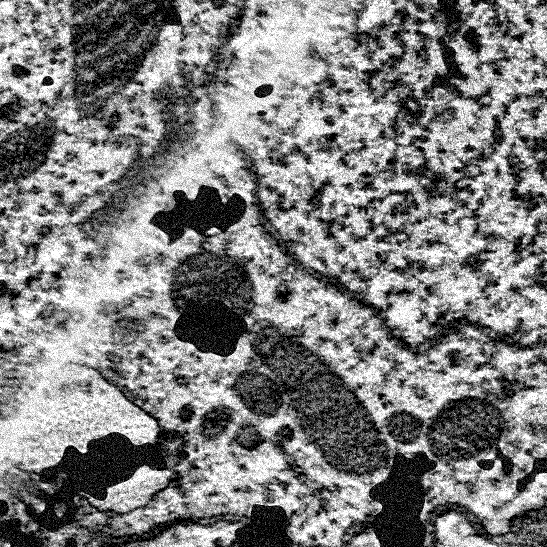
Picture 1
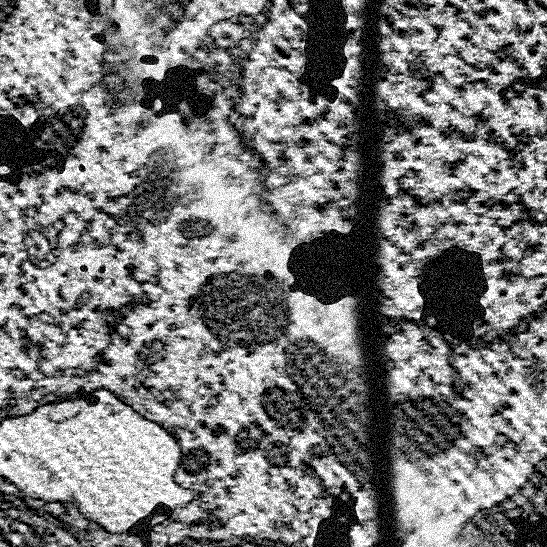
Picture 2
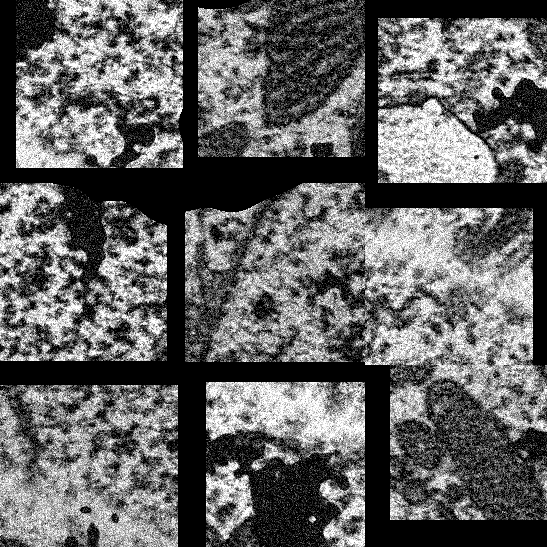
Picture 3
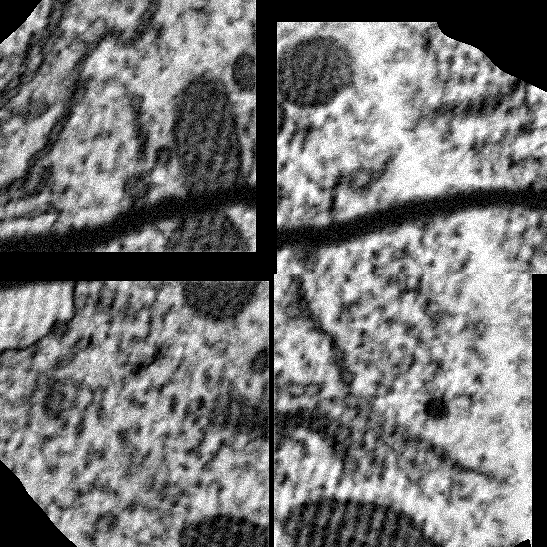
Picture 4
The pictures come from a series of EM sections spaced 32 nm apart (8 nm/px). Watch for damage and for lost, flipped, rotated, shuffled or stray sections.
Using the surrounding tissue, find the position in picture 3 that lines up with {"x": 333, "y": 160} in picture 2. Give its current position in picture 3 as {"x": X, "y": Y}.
{"x": 87, "y": 448}

